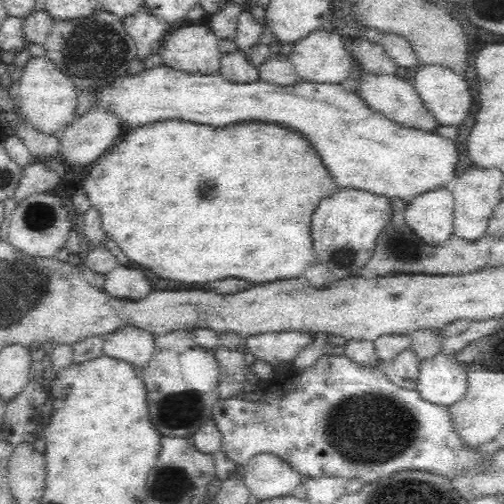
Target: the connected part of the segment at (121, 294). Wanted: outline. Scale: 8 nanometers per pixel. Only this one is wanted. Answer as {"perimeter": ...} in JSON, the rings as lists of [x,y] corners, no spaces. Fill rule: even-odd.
{"perimeter":[[[118,267],[106,275],[100,289],[108,296],[124,300],[134,301],[151,292],[150,282],[142,276],[140,270]]]}

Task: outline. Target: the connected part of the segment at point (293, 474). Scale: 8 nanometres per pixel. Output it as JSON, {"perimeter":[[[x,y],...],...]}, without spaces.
{"perimeter":[[[271,452],[253,454],[241,468],[246,486],[260,500],[290,495],[302,485],[302,474]]]}

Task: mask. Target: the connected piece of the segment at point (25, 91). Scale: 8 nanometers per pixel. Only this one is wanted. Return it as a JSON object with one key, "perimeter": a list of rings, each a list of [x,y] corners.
{"perimeter":[[[43,56],[32,57],[26,64],[22,80],[19,82],[18,102],[24,116],[36,127],[36,130],[48,134],[59,134],[68,123],[75,119],[76,92],[77,88],[70,79],[52,62]]]}

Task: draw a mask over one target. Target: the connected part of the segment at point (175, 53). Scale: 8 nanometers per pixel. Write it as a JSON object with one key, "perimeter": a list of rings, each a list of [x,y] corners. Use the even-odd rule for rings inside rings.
{"perimeter":[[[202,24],[184,25],[162,40],[159,54],[168,69],[182,73],[217,74],[223,55],[218,51],[217,40],[218,36],[209,27]]]}

